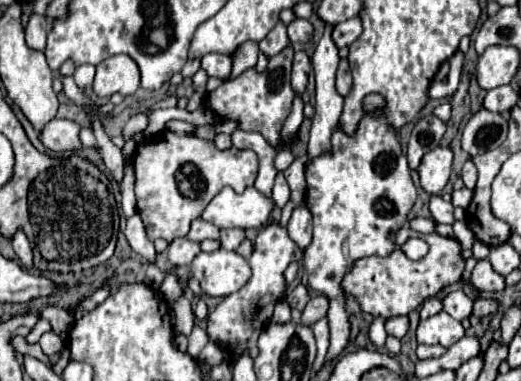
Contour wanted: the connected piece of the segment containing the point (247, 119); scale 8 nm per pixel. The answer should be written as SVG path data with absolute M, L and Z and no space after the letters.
M286 47L282 53L274 55L264 73L258 73L254 67L244 71L240 77L222 83L216 91L208 93L204 99L204 107L212 111L220 121L236 121L240 129L258 131L264 139L276 147L286 149L282 143L282 125L290 115L294 91L290 89L290 69L292 69L292 47Z

